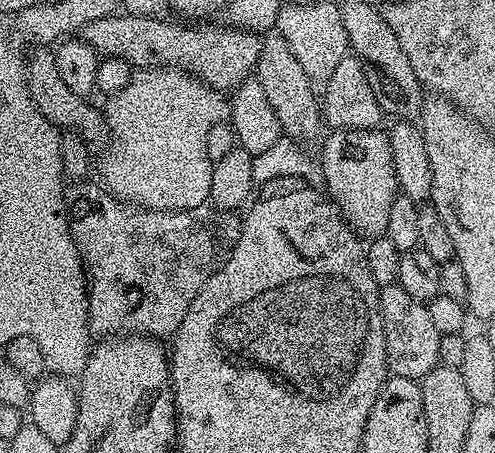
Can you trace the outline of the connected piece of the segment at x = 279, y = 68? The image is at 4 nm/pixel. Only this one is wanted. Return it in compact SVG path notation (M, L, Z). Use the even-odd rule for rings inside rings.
M268 30L261 40L260 59L256 63L254 78L259 80L261 89L265 89L265 97L269 105L273 105L273 113L277 113L277 121L283 126L283 135L298 145L311 143L318 137L321 128L321 103L316 88L301 69L288 41L277 30Z

